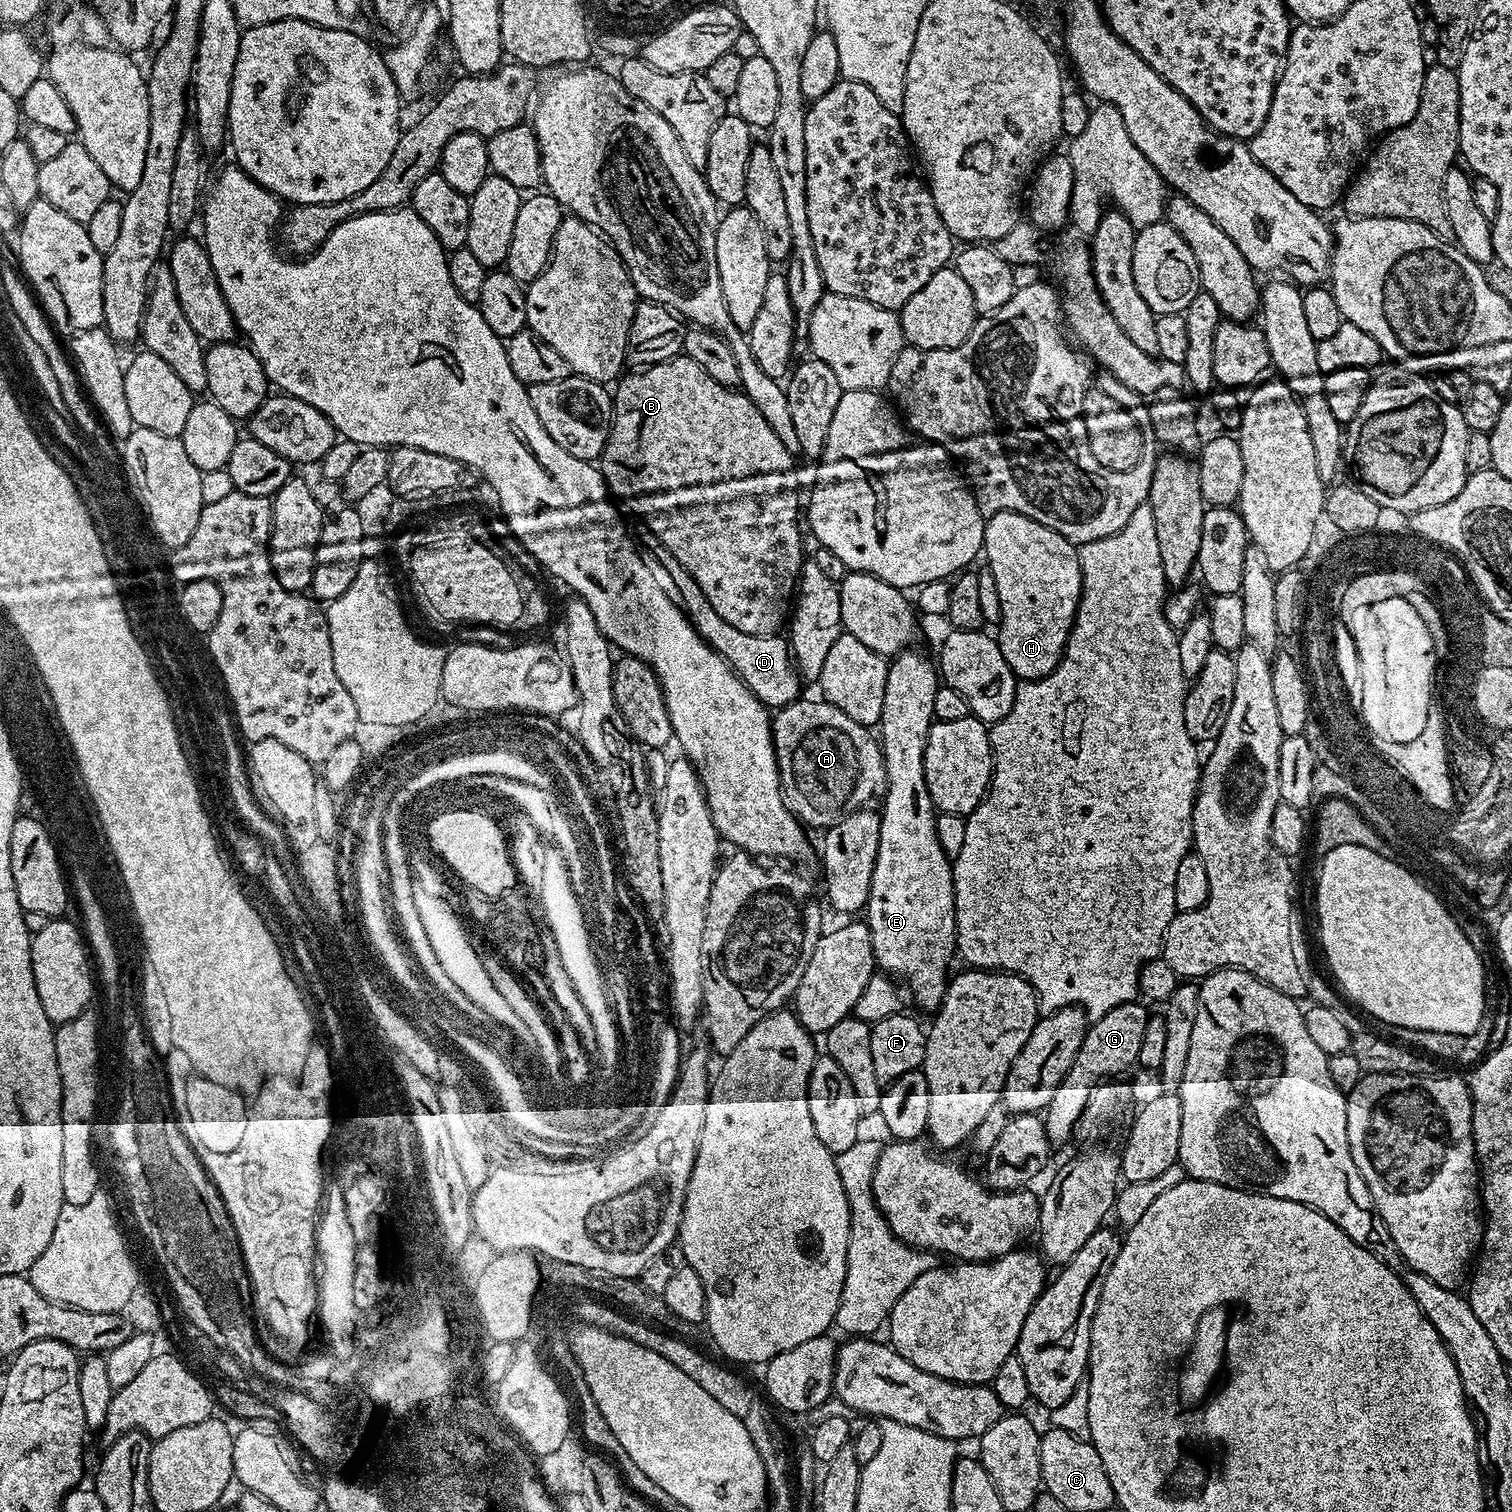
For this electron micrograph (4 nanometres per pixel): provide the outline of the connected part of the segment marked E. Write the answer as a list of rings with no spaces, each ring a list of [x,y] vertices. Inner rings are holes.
[[[905,650],[896,653],[891,657],[888,673],[886,674],[886,695],[882,698],[882,718],[878,725],[878,739],[880,741],[880,748],[884,752],[884,765],[886,766],[886,776],[888,783],[882,797],[884,808],[880,812],[880,837],[878,838],[878,858],[874,862],[874,878],[870,878],[870,894],[868,895],[868,903],[866,905],[866,923],[870,930],[870,938],[874,946],[874,958],[877,965],[888,976],[892,978],[899,978],[904,976],[904,980],[908,983],[908,992],[912,995],[912,1000],[920,1008],[929,1008],[935,1010],[940,1007],[940,1003],[944,1001],[944,991],[948,989],[948,982],[950,979],[950,971],[948,967],[952,964],[952,956],[957,955],[956,950],[956,907],[954,906],[954,882],[952,881],[950,871],[952,869],[952,860],[942,852],[942,842],[938,842],[938,834],[936,833],[936,817],[938,815],[935,806],[932,804],[930,798],[930,790],[926,790],[926,770],[924,769],[924,755],[926,754],[926,738],[930,734],[932,725],[936,720],[934,714],[934,694],[938,694],[940,685],[942,683],[938,668],[935,663],[932,664],[920,652],[911,652],[912,650]]]

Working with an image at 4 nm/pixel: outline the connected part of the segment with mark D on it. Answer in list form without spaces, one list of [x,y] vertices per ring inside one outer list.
[[[662,546],[657,547],[656,556],[660,559],[661,566],[664,567],[663,575],[666,580],[666,575],[668,575],[667,583],[671,585],[674,592],[674,587],[676,587],[675,595],[702,639],[732,667],[741,682],[764,703],[765,708],[779,710],[788,704],[793,704],[795,700],[801,699],[802,677],[797,672],[793,661],[789,641],[783,635],[746,634],[742,630],[738,630],[738,626],[730,626],[730,622],[726,622],[722,618],[722,614],[718,614],[714,610],[714,606],[710,606],[710,602],[706,598],[706,594],[702,594],[698,582],[694,582],[692,575],[676,561],[674,554],[670,554],[670,550],[666,550]]]

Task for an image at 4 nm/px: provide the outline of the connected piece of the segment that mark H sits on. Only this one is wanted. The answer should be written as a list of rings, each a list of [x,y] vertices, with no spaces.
[[[999,512],[987,517],[983,551],[988,552],[990,574],[996,581],[1000,602],[999,634],[996,641],[1010,670],[1020,680],[1040,680],[1051,674],[1063,656],[1068,636],[1075,624],[1076,611],[1083,595],[1083,576],[1079,549],[1071,540],[1028,516]]]

